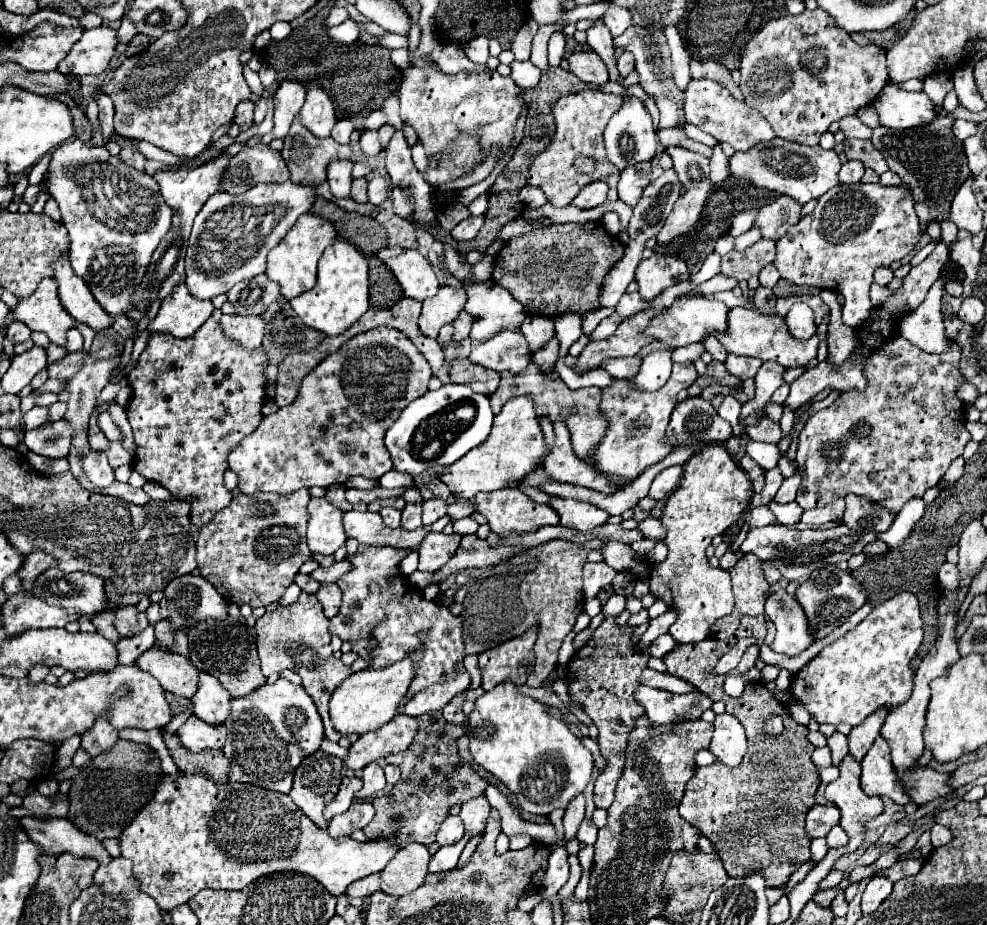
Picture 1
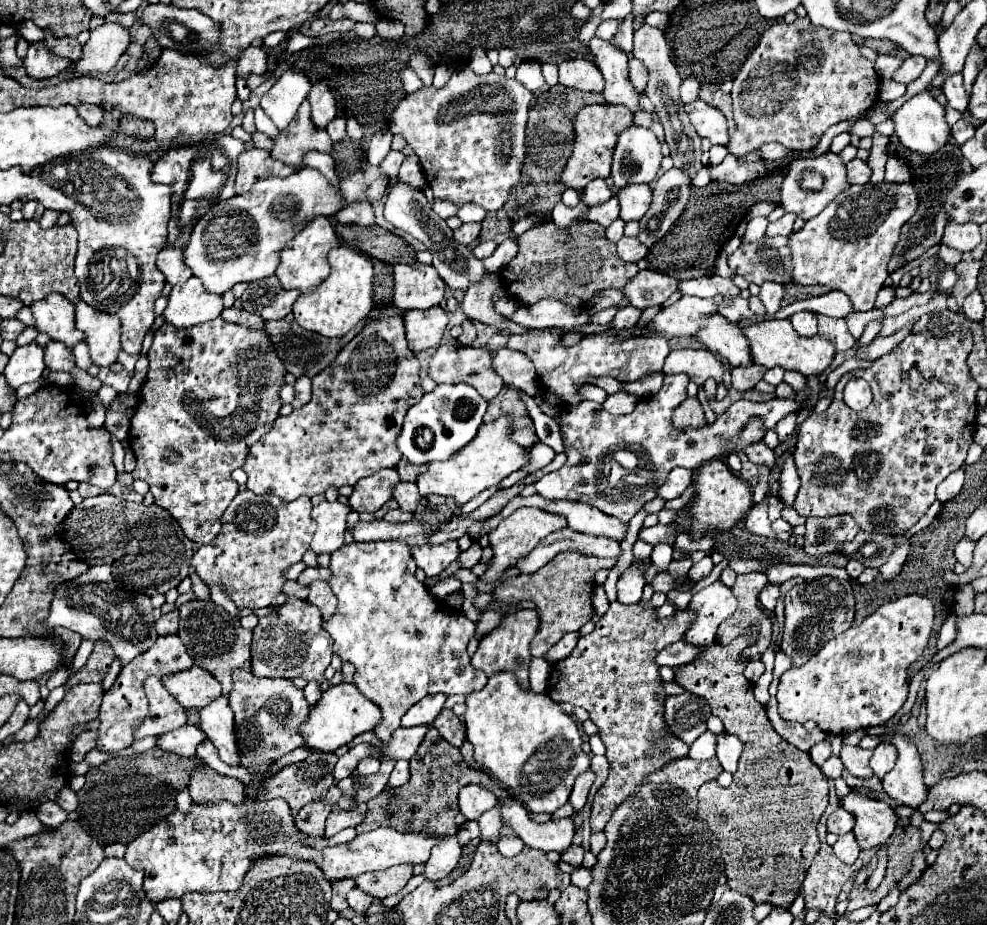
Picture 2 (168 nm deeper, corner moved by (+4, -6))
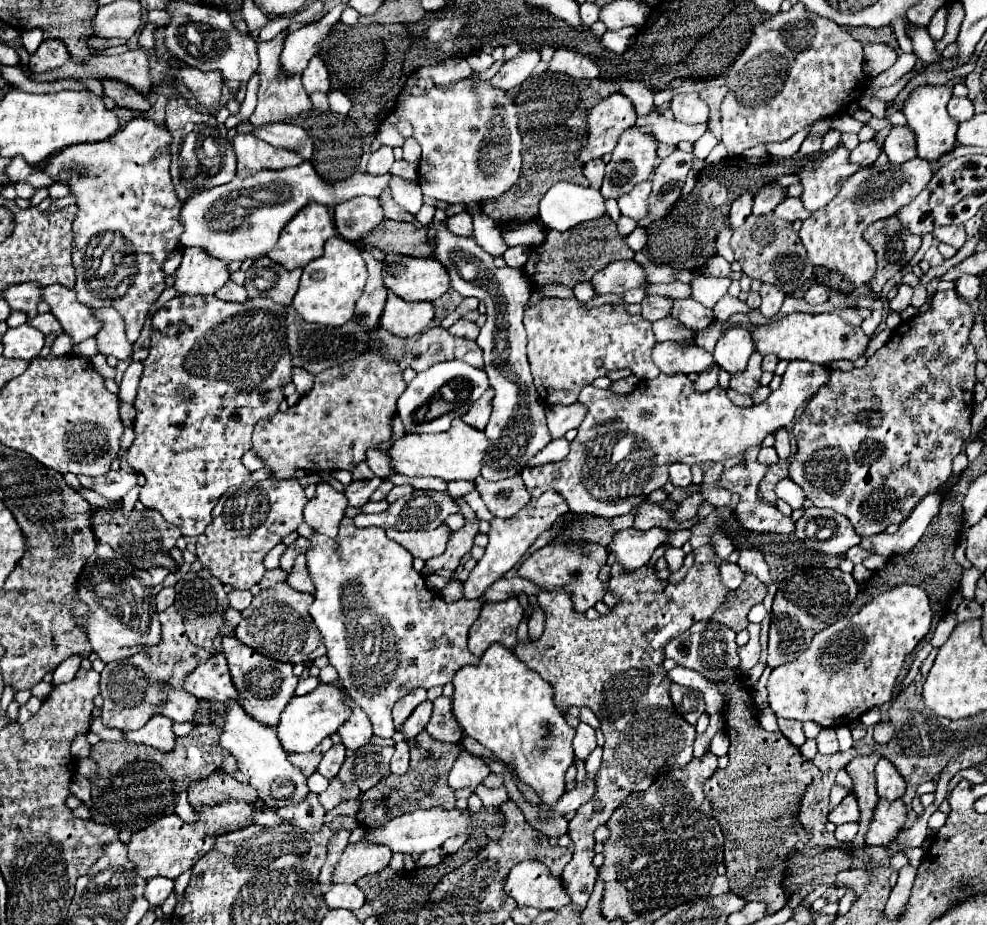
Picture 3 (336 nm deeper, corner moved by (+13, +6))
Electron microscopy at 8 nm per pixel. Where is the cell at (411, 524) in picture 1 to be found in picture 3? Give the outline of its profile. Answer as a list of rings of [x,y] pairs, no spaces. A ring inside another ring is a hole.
[[[369,449],[367,451],[367,465],[381,479],[387,479],[389,473],[393,473],[391,465],[389,465],[389,457],[383,451],[379,451],[379,449]]]

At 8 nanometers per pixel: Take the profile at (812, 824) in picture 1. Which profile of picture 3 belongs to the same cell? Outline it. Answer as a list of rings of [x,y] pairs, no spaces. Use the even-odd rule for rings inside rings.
[[[847,795],[831,813],[829,813],[829,821],[835,825],[843,825],[849,821],[859,821],[859,807],[853,795]]]

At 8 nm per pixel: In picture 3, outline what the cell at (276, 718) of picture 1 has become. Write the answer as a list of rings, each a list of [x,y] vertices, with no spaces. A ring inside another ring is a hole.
[[[223,635],[223,655],[227,657],[229,671],[233,677],[233,685],[241,697],[241,707],[251,715],[257,717],[257,721],[263,721],[267,725],[277,725],[279,715],[285,709],[285,705],[291,701],[295,695],[297,687],[297,677],[293,675],[293,665],[283,663],[283,661],[273,661],[245,643],[241,643],[235,635]]]

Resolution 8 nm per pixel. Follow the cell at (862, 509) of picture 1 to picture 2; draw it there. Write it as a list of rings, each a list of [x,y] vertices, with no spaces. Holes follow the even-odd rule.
[[[834,515],[834,517],[808,517],[806,519],[806,535],[804,535],[804,551],[808,555],[828,555],[840,549],[844,541],[852,541],[860,527],[850,515]]]

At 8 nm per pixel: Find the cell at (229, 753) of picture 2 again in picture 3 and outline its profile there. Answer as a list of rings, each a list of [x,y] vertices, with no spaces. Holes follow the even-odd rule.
[[[227,703],[227,715],[225,715],[225,725],[221,733],[221,745],[227,749],[239,765],[239,771],[249,777],[249,785],[253,785],[259,791],[259,799],[269,807],[269,809],[279,809],[285,805],[293,805],[303,801],[309,795],[307,787],[307,777],[299,767],[295,767],[289,759],[283,747],[279,745],[279,739],[275,731],[249,717],[239,703]]]

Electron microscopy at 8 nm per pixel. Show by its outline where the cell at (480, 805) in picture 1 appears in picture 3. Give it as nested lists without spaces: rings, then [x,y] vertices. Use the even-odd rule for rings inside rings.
[[[463,749],[449,773],[449,785],[453,789],[463,789],[463,787],[475,789],[479,783],[483,783],[483,779],[489,773],[491,771],[481,757],[475,757]]]

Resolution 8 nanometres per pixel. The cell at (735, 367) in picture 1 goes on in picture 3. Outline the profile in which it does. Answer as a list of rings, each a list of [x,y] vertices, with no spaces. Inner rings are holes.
[[[755,351],[749,357],[749,365],[743,373],[739,373],[739,377],[731,377],[731,389],[743,395],[751,395],[761,383],[761,355]]]

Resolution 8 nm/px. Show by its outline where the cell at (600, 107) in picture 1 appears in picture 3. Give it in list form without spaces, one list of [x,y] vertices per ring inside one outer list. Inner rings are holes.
[[[615,93],[599,101],[599,105],[595,105],[593,109],[589,109],[587,121],[589,121],[589,139],[587,145],[579,151],[581,163],[611,153],[623,131],[635,125],[637,113],[625,95]]]

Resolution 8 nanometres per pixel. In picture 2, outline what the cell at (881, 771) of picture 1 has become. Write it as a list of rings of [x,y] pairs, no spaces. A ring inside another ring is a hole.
[[[880,743],[872,753],[870,769],[878,779],[882,779],[892,769],[894,761],[896,761],[896,749],[890,743]]]

